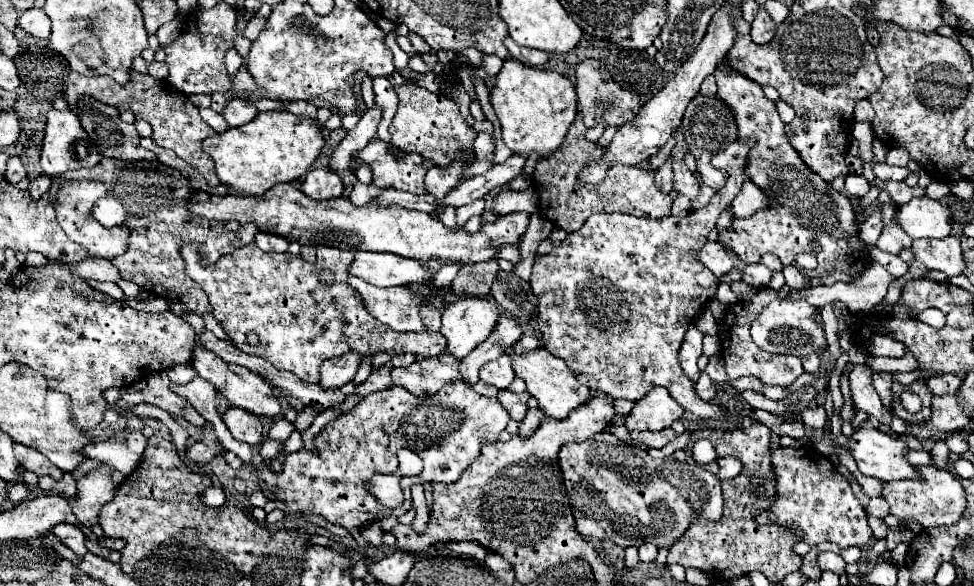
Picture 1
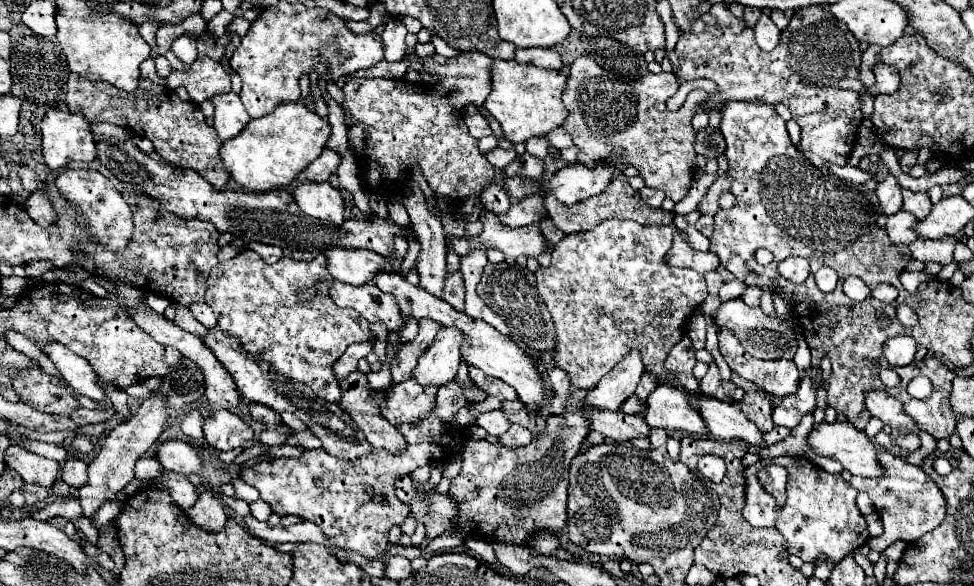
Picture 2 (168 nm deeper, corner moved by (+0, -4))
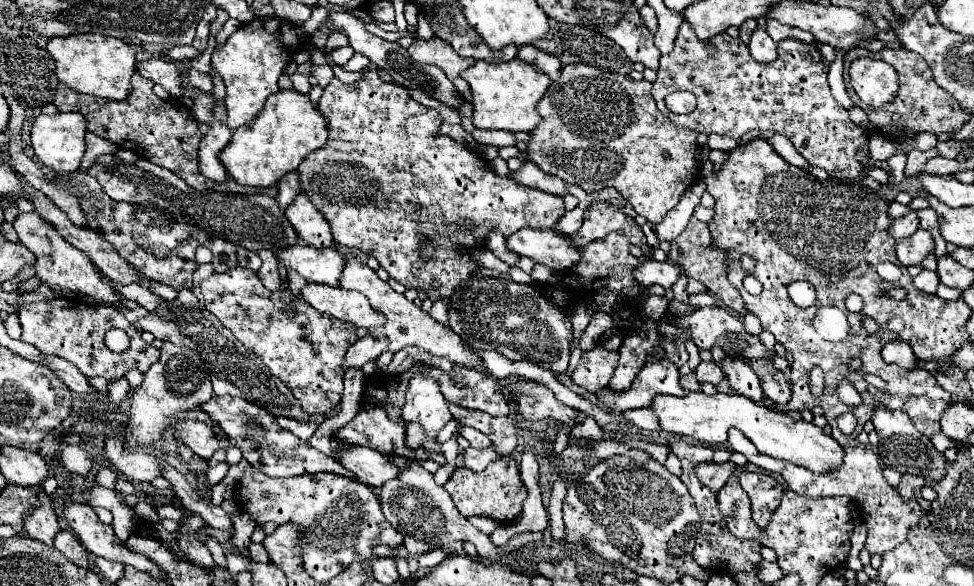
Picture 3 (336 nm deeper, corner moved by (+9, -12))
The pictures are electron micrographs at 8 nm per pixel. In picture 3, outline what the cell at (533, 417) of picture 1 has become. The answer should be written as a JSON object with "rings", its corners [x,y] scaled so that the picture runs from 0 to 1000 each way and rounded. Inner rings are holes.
{"rings":[[[500,763],[500,766],[477,766],[477,797],[484,804],[496,804],[502,790],[508,790],[510,783],[514,783],[514,776],[508,770],[508,763]]]}

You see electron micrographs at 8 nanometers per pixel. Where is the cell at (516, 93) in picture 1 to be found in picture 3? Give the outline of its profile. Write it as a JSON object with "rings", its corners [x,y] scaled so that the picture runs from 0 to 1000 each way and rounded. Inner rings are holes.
{"rings":[[[533,101],[514,108],[514,111],[490,104],[473,128],[484,145],[484,155],[486,155],[486,172],[484,172],[486,213],[490,220],[498,220],[498,224],[516,220],[523,227],[533,227],[533,224],[545,227],[555,210],[555,200],[551,193],[551,176],[560,162],[562,148],[566,145],[566,135],[555,121],[551,121],[549,114]]]}

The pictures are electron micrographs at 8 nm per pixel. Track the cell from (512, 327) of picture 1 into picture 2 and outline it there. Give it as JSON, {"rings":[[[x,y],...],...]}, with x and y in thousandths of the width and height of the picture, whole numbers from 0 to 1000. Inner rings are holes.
{"rings":[[[470,650],[458,654],[448,671],[448,695],[446,695],[448,715],[452,715],[456,722],[462,722],[468,712],[468,705],[474,691],[478,691],[478,681],[476,681],[476,674],[470,660]]]}

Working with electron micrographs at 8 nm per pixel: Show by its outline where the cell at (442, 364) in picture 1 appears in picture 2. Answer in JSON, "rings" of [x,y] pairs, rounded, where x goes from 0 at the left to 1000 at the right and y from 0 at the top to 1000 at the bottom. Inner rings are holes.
{"rings":[[[427,647],[405,654],[398,664],[396,688],[390,695],[390,708],[405,729],[413,722],[431,722],[437,715],[437,705],[446,698],[448,667],[448,660],[433,660]]]}

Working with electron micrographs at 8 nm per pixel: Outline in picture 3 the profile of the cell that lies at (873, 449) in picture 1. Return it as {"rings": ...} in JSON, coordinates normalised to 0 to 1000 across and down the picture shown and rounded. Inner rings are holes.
{"rings":[[[716,667],[705,671],[701,677],[693,674],[672,674],[668,688],[668,701],[675,708],[677,729],[685,739],[705,742],[720,756],[732,759],[742,756],[746,749],[746,735],[751,729],[759,732],[765,746],[769,746],[775,763],[792,780],[812,787],[816,794],[829,797],[835,807],[855,807],[866,797],[868,763],[863,763],[851,739],[847,739],[837,722],[814,718],[810,708],[794,701],[785,691],[777,691],[761,674],[744,674],[736,671],[732,677]]]}

